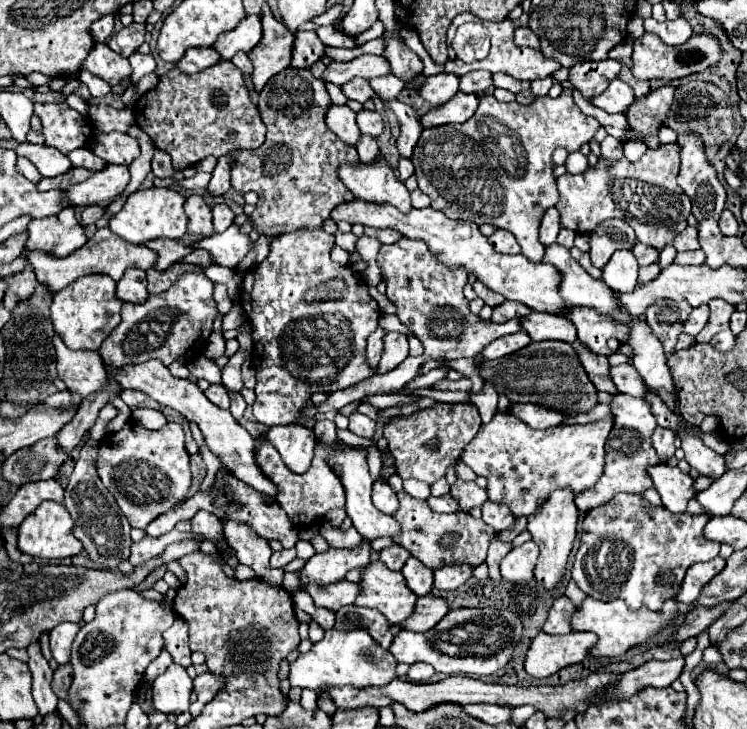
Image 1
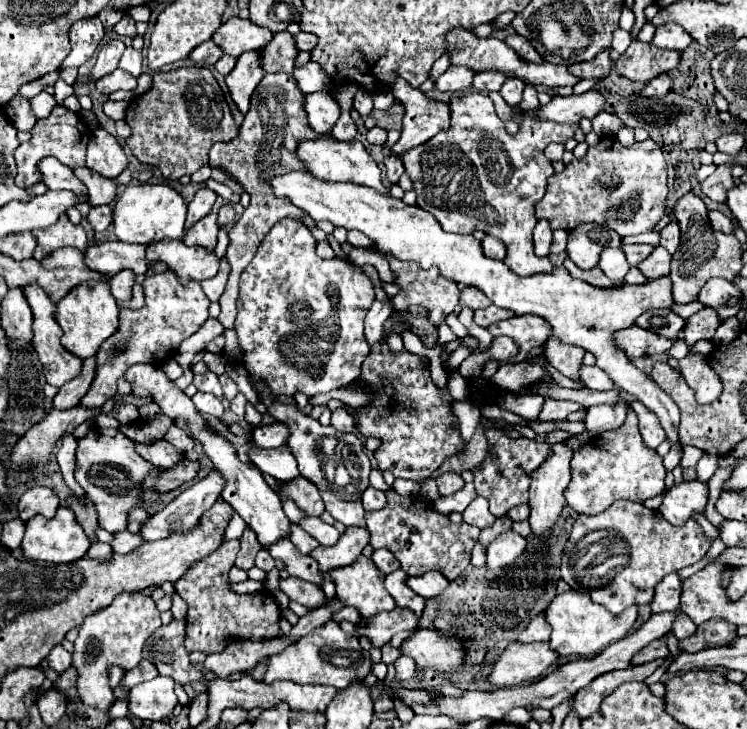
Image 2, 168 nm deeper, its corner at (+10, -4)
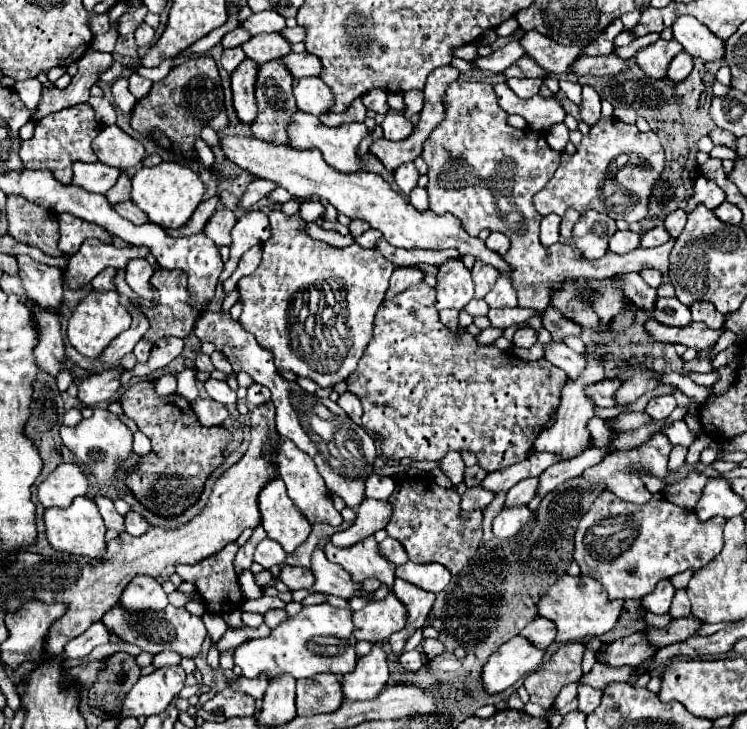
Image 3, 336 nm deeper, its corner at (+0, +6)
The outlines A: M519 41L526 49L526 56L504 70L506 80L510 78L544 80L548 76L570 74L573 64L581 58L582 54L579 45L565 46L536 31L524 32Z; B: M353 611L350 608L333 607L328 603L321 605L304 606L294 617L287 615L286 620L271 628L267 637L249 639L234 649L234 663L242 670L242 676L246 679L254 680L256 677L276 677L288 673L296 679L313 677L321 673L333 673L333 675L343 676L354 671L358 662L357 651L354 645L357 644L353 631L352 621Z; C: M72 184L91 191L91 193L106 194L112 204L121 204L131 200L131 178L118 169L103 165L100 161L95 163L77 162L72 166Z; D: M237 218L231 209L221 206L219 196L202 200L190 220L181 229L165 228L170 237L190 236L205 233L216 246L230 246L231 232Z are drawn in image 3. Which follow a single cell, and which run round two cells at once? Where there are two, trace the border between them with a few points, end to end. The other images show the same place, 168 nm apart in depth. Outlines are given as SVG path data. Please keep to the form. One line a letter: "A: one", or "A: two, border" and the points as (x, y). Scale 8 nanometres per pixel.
A: two, border (526, 54), (539, 64), (551, 75)
B: one
C: two, border (122, 171), (113, 186), (104, 193)
D: two, border (220, 205), (207, 220), (202, 229), (203, 231)

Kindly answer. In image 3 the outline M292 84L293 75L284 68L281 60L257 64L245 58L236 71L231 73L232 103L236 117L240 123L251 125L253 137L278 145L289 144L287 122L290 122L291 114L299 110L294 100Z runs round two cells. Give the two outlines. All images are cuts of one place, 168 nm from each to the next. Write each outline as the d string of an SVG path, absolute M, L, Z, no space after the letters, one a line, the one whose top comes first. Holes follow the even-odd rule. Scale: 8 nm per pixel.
M245 58L236 71L230 75L232 103L234 103L236 117L240 123L251 125L251 127L257 122L254 90L256 74L258 74L258 64Z
M281 60L258 64L258 74L256 74L254 84L257 122L252 126L253 137L275 142L278 145L289 144L286 132L287 122L290 122L291 114L299 110L294 100L292 84L293 75L284 68Z

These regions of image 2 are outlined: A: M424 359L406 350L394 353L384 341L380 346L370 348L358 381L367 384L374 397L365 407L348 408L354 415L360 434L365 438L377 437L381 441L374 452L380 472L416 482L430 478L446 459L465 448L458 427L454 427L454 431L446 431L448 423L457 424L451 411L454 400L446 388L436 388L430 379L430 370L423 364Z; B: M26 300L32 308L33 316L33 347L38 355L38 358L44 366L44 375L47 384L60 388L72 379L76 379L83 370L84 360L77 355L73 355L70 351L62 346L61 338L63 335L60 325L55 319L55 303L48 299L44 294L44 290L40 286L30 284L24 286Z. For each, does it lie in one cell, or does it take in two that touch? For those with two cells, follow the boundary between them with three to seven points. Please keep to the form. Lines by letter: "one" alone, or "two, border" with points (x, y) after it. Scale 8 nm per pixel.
A: one
B: one

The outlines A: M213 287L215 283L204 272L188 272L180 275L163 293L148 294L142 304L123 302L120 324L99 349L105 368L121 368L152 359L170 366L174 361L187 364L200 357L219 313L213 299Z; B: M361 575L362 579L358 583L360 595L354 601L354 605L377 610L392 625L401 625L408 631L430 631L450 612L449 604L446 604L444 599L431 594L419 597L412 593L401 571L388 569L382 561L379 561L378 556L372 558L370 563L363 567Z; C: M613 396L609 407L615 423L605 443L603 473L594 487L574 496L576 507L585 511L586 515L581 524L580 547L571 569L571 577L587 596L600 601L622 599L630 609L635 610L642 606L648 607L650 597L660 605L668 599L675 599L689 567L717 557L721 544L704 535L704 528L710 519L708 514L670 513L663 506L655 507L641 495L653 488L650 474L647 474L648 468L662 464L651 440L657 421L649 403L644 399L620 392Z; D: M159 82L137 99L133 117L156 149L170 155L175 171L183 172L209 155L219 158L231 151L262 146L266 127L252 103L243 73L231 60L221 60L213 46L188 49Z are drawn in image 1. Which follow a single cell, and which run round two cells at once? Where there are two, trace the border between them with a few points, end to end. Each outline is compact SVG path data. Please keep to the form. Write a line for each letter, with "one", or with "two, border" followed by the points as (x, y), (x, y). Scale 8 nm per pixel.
A: one
B: two, border (418, 596), (413, 612), (400, 624)
C: two, border (640, 494), (618, 492), (608, 502), (590, 508), (586, 512)
D: two, border (221, 60), (190, 74), (177, 70), (175, 67)

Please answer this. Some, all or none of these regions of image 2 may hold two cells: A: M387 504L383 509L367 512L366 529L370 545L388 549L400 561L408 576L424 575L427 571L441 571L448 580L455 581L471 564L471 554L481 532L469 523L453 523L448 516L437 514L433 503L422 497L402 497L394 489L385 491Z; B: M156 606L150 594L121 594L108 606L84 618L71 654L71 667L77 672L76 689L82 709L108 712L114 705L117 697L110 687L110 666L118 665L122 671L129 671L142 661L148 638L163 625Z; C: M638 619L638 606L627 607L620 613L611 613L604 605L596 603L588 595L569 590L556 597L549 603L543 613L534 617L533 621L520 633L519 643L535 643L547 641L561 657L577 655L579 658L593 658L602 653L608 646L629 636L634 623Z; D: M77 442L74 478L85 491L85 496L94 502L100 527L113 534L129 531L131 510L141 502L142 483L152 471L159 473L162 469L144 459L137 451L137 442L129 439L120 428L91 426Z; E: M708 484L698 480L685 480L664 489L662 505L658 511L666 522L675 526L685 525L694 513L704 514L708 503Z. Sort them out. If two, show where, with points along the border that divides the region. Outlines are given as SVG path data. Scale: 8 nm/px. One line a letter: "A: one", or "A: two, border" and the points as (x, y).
A: one
B: one
C: two, border (543, 611), (550, 627), (549, 641)
D: one
E: one

